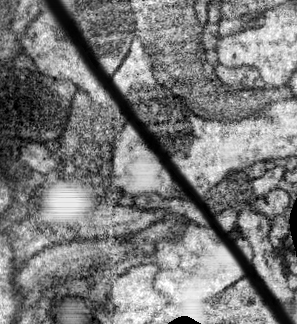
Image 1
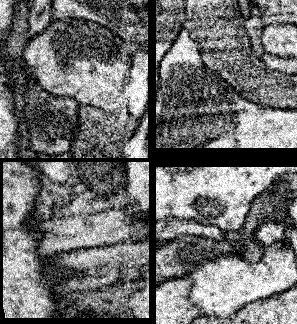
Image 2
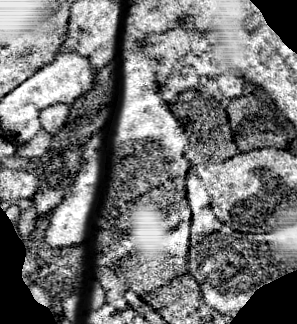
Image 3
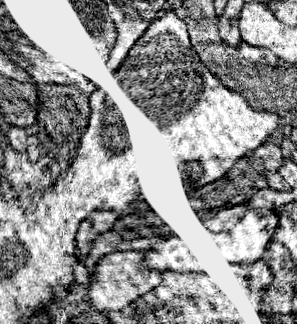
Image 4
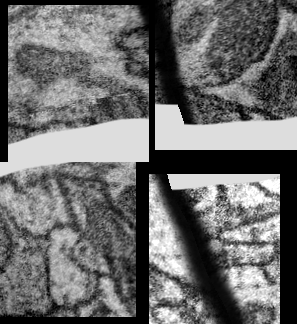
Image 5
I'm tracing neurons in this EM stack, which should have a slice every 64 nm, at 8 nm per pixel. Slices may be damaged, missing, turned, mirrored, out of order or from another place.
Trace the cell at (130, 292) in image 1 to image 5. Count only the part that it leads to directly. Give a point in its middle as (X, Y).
(38, 207)

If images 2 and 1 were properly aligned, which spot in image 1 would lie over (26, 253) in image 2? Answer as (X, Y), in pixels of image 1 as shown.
(9, 248)

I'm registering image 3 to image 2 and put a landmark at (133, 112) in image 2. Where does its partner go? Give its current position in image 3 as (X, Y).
(192, 174)

